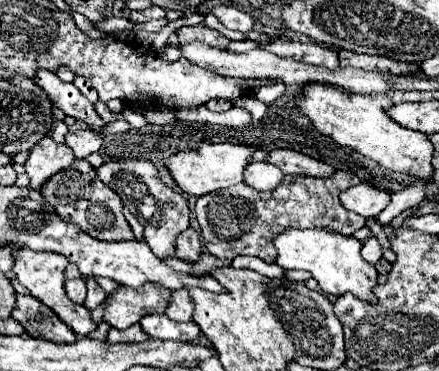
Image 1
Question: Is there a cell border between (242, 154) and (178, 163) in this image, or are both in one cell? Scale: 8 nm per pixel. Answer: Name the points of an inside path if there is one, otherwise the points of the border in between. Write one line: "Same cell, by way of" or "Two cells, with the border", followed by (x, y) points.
Same cell, by way of (209, 166)

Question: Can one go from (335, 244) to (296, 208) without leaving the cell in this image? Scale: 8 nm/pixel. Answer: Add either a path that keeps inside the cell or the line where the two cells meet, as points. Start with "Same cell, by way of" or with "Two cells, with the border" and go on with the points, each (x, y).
Two cells, with the border (273, 241), (276, 236), (292, 228), (302, 230), (323, 228), (329, 229), (330, 232), (337, 232), (342, 236), (353, 236)

